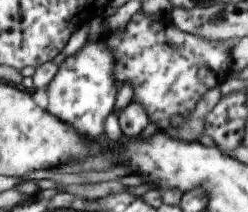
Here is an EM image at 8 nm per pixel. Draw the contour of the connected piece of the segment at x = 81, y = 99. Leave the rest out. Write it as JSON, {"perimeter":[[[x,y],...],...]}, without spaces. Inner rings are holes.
{"perimeter":[[[96,17],[89,24],[86,44],[72,56],[66,57],[58,66],[55,77],[45,88],[48,97],[47,112],[61,122],[73,126],[77,134],[85,136],[87,141],[103,138],[103,122],[112,114],[114,97],[114,77],[112,76],[112,57],[108,49],[102,44],[105,33],[99,31],[103,18]]]}

